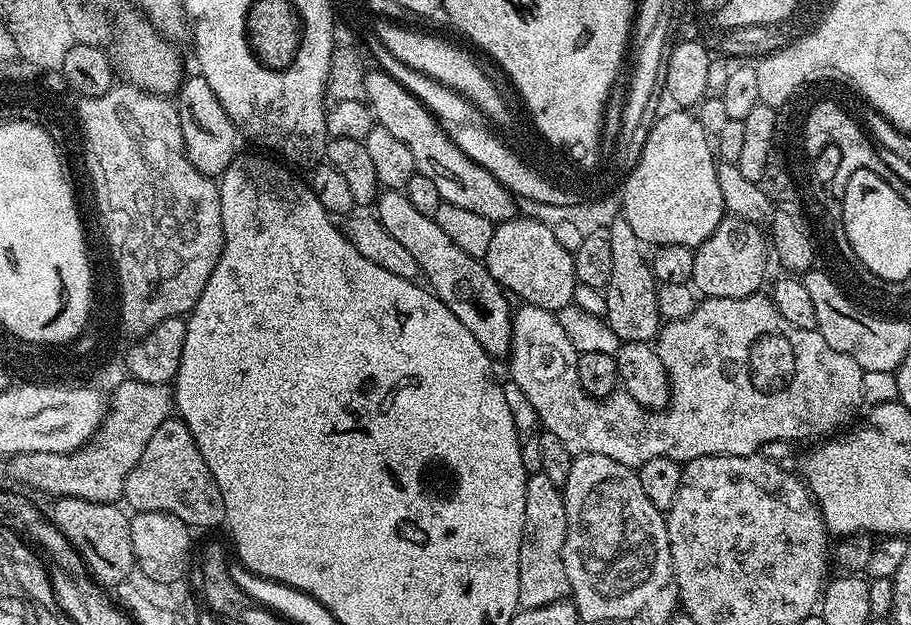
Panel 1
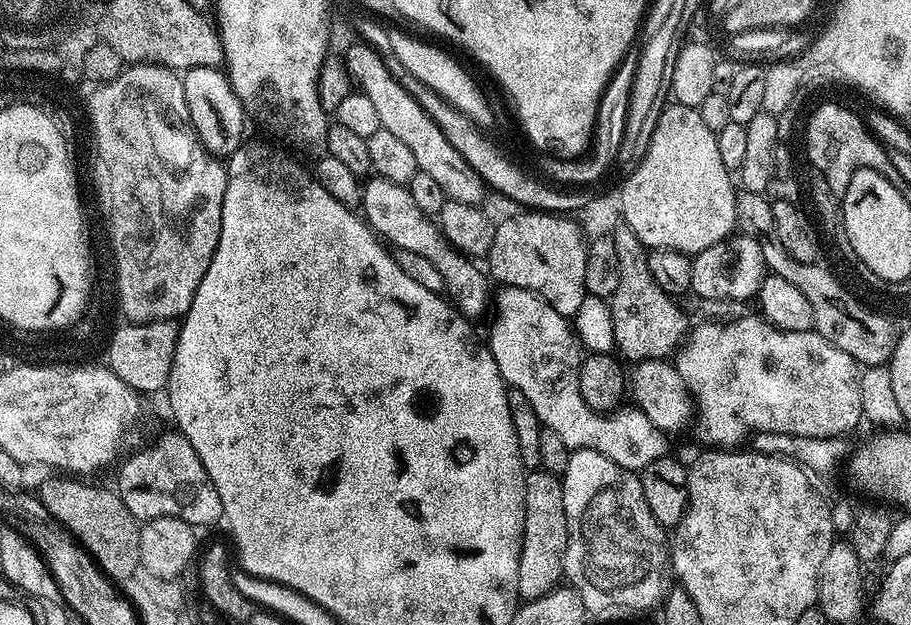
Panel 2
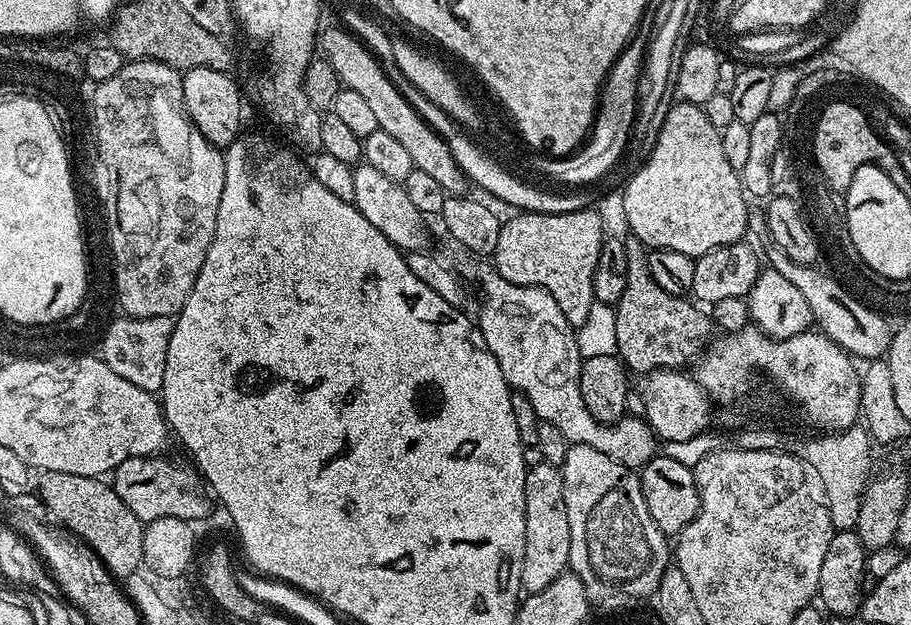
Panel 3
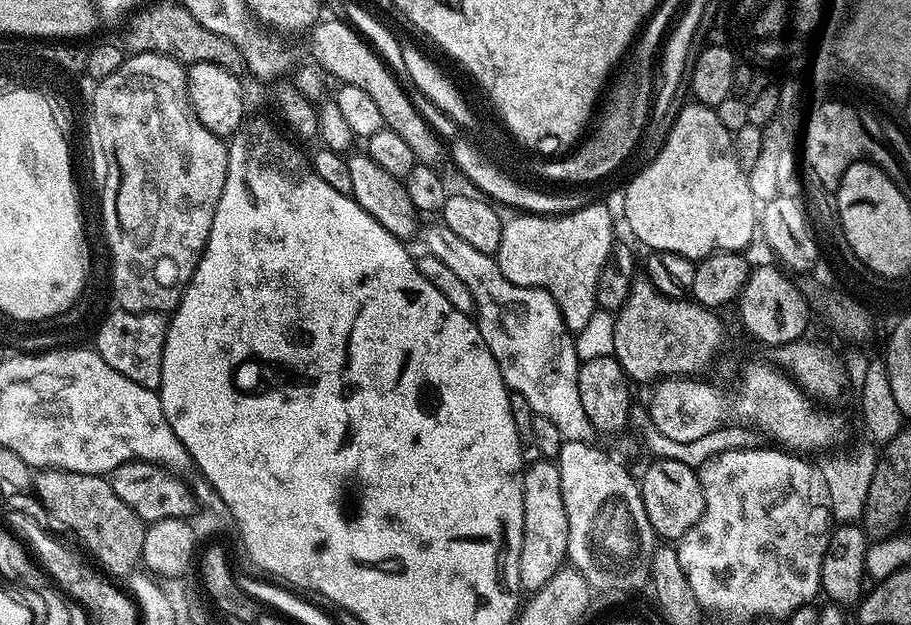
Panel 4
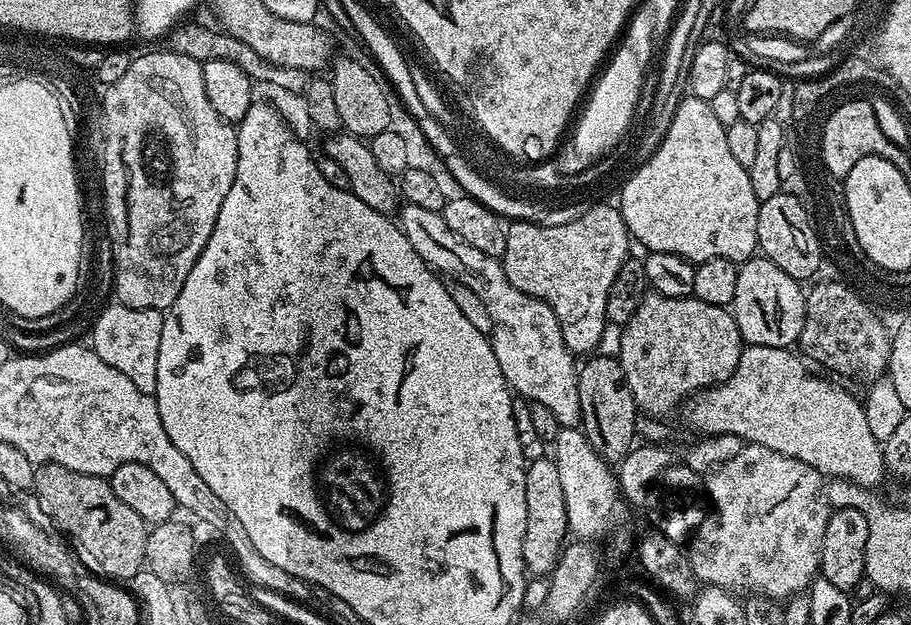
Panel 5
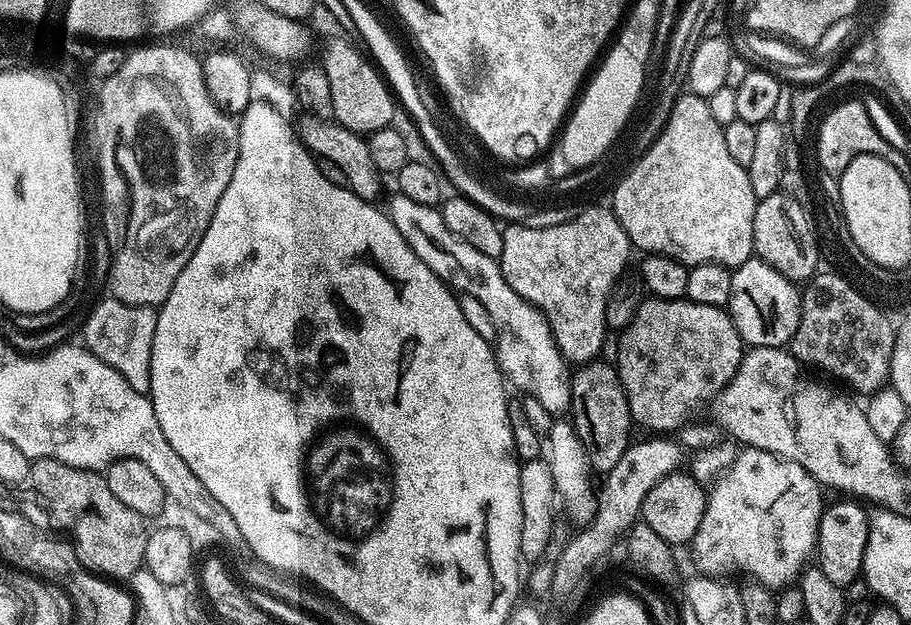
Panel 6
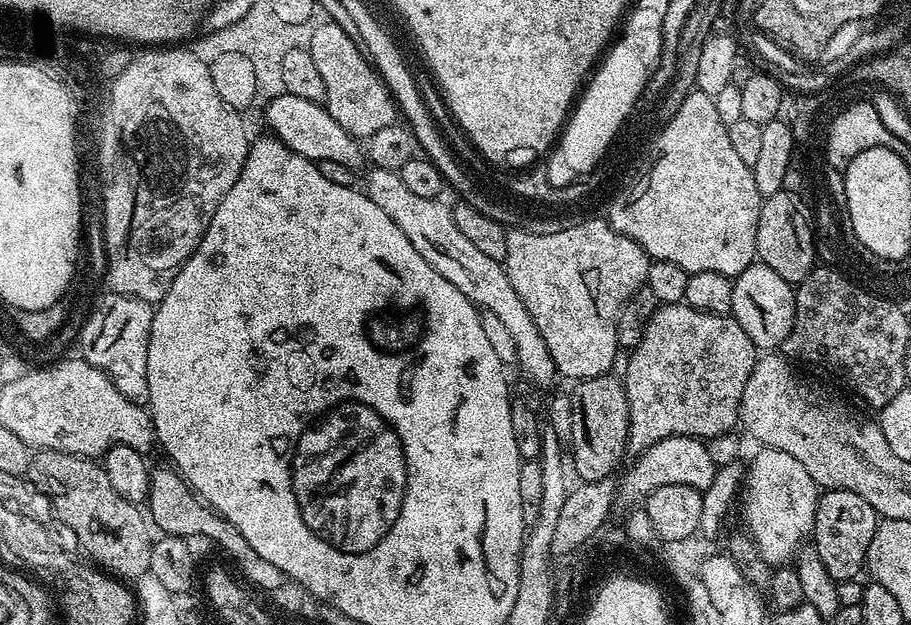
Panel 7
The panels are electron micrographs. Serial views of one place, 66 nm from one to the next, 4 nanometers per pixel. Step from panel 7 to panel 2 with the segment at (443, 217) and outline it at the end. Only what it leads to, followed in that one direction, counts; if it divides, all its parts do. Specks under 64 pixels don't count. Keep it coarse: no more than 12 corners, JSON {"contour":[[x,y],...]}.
{"contour":[[505,287],[486,343],[568,449],[639,470],[669,437],[576,396],[582,352],[542,297]]}

